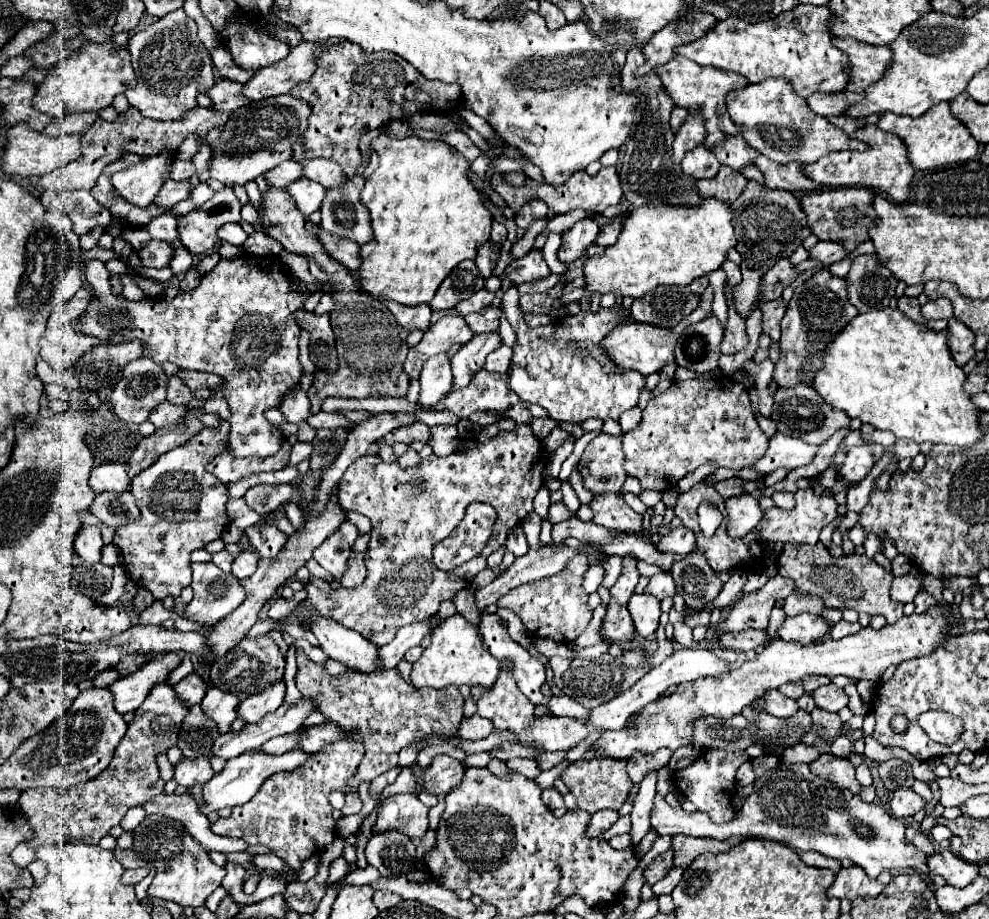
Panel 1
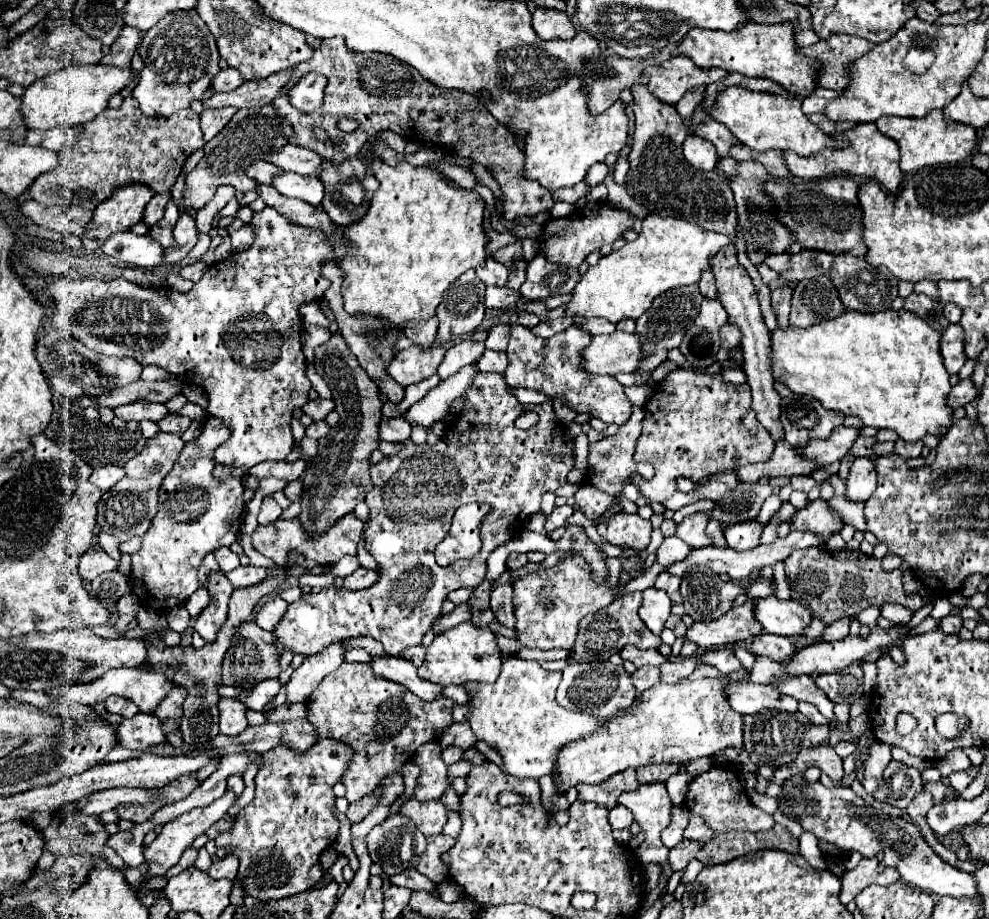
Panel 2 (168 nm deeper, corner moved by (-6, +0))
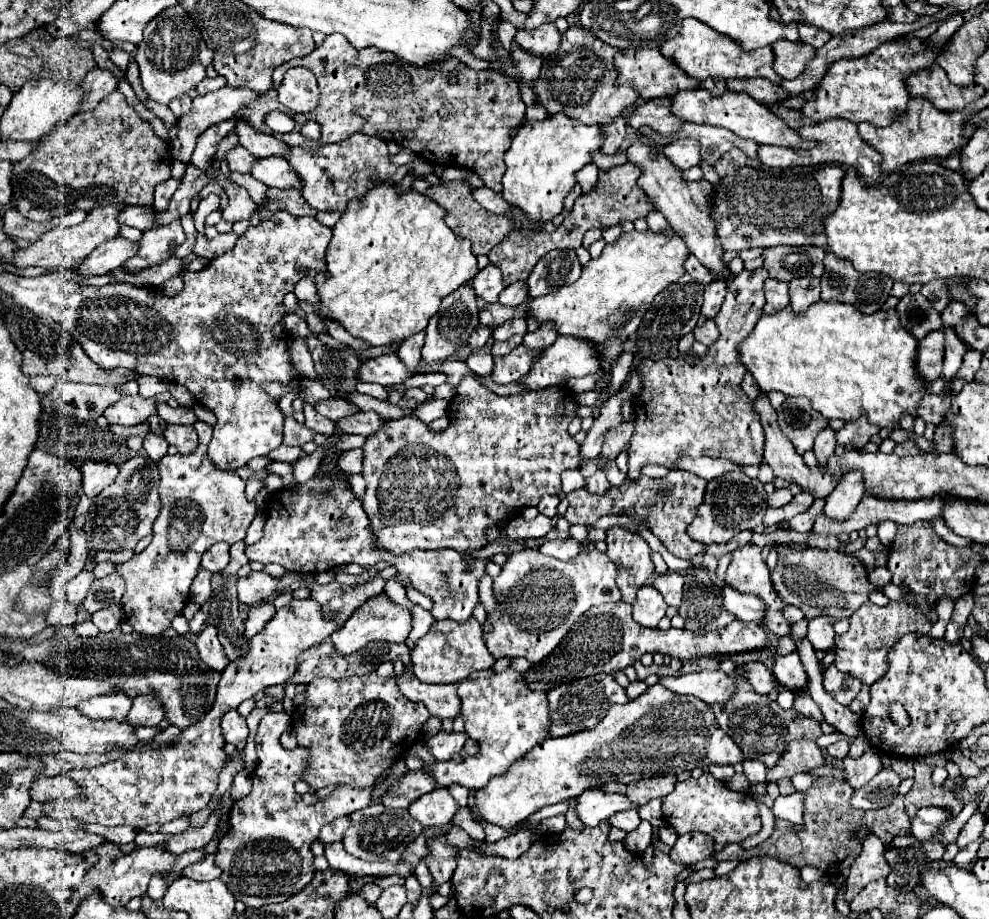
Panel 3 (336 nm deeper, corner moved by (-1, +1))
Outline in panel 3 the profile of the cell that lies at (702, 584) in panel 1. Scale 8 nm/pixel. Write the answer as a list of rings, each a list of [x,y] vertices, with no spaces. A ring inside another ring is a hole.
[[[690,568],[684,580],[684,596],[678,612],[686,622],[686,630],[710,632],[734,620],[724,606],[722,588],[714,584],[706,568]]]

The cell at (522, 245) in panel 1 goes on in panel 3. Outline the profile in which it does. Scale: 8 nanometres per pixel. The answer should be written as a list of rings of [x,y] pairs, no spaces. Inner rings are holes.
[[[524,344],[516,346],[510,354],[506,356],[496,356],[494,358],[494,372],[492,372],[492,380],[496,384],[512,384],[512,382],[520,382],[524,376],[528,376],[532,364],[542,356],[542,350],[530,350],[528,356],[528,348]]]

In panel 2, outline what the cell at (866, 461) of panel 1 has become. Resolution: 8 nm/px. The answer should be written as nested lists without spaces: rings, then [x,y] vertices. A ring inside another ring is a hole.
[[[857,457],[851,465],[845,485],[847,485],[845,497],[849,501],[855,501],[855,503],[867,501],[877,487],[877,473],[875,473],[873,461],[869,457]]]

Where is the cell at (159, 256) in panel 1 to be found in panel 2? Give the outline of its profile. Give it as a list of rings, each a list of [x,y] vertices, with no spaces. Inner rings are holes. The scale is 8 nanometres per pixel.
[[[131,231],[111,235],[101,251],[123,265],[143,269],[153,269],[163,261],[163,247],[151,235],[139,237]]]

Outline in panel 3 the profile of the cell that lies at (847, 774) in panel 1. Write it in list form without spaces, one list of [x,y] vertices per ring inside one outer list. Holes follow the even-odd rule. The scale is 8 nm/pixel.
[[[790,742],[782,754],[780,764],[768,770],[768,782],[776,782],[784,776],[792,778],[798,772],[808,772],[824,766],[824,754],[814,742]]]

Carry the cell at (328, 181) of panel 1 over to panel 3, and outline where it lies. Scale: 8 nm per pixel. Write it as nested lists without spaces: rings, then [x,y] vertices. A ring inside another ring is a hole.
[[[248,122],[236,124],[238,140],[240,144],[254,156],[254,158],[268,158],[268,156],[286,156],[290,152],[290,146],[286,142],[280,142],[274,136],[262,134],[256,128],[252,128]]]

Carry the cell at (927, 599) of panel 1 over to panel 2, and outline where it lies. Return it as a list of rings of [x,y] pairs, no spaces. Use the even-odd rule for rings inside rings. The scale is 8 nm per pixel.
[[[955,615],[955,617],[943,617],[941,619],[941,629],[945,633],[959,633],[961,627],[963,627],[963,619],[959,615]]]

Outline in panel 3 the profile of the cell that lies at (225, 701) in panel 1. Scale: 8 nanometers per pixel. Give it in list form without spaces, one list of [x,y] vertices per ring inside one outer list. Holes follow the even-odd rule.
[[[230,710],[224,714],[222,734],[224,734],[226,742],[230,742],[238,748],[238,752],[244,750],[246,738],[248,738],[248,726],[246,726],[246,720],[238,714],[238,710]]]

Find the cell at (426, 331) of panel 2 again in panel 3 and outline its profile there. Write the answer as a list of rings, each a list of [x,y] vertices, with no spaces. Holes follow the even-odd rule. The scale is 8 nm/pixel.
[[[418,332],[410,338],[406,338],[400,348],[398,348],[398,356],[400,360],[410,368],[410,370],[416,370],[418,362],[420,362],[420,350],[422,350],[422,344],[424,344],[424,332]]]

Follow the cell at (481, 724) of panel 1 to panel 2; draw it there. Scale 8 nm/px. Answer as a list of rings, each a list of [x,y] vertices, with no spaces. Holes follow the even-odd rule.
[[[465,721],[465,723],[453,723],[453,725],[449,725],[445,729],[445,735],[439,737],[439,743],[441,743],[443,749],[445,747],[459,747],[459,749],[465,751],[465,749],[473,747],[477,743],[477,739],[475,739],[469,723]]]

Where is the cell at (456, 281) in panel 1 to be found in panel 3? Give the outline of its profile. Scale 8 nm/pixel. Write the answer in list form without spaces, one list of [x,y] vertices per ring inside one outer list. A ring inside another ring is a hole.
[[[468,282],[462,284],[460,288],[456,288],[452,294],[448,294],[442,300],[440,310],[434,314],[434,318],[430,318],[430,324],[426,328],[426,344],[422,348],[422,358],[426,362],[442,362],[448,356],[452,356],[460,346],[464,346],[464,342],[468,340],[472,330],[478,326],[476,302],[478,302],[478,296]]]

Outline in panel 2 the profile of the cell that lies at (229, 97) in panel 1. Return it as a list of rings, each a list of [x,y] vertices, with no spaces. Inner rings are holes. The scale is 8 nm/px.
[[[221,107],[221,109],[205,109],[201,113],[201,131],[205,135],[205,141],[213,139],[227,123],[229,119],[237,113],[233,107]]]

